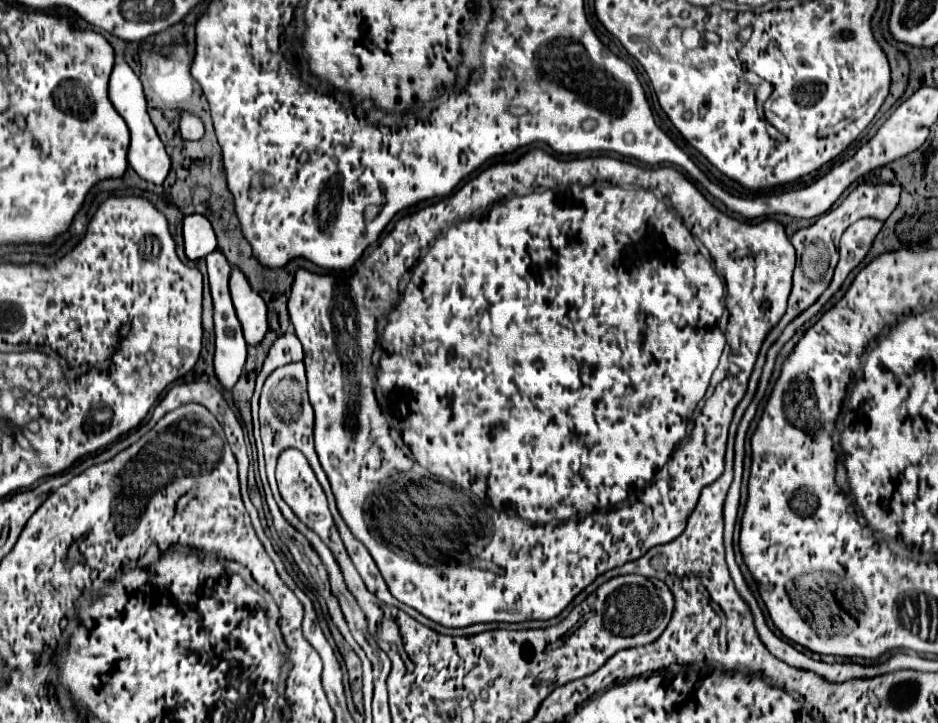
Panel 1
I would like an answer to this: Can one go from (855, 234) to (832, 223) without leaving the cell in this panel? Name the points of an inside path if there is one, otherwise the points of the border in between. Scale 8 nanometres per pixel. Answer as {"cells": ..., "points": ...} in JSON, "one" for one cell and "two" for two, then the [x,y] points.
{"cells":"two","points":[[830,283],[839,261],[839,242],[843,232],[852,223],[858,221],[858,219],[872,218],[883,222]]}

